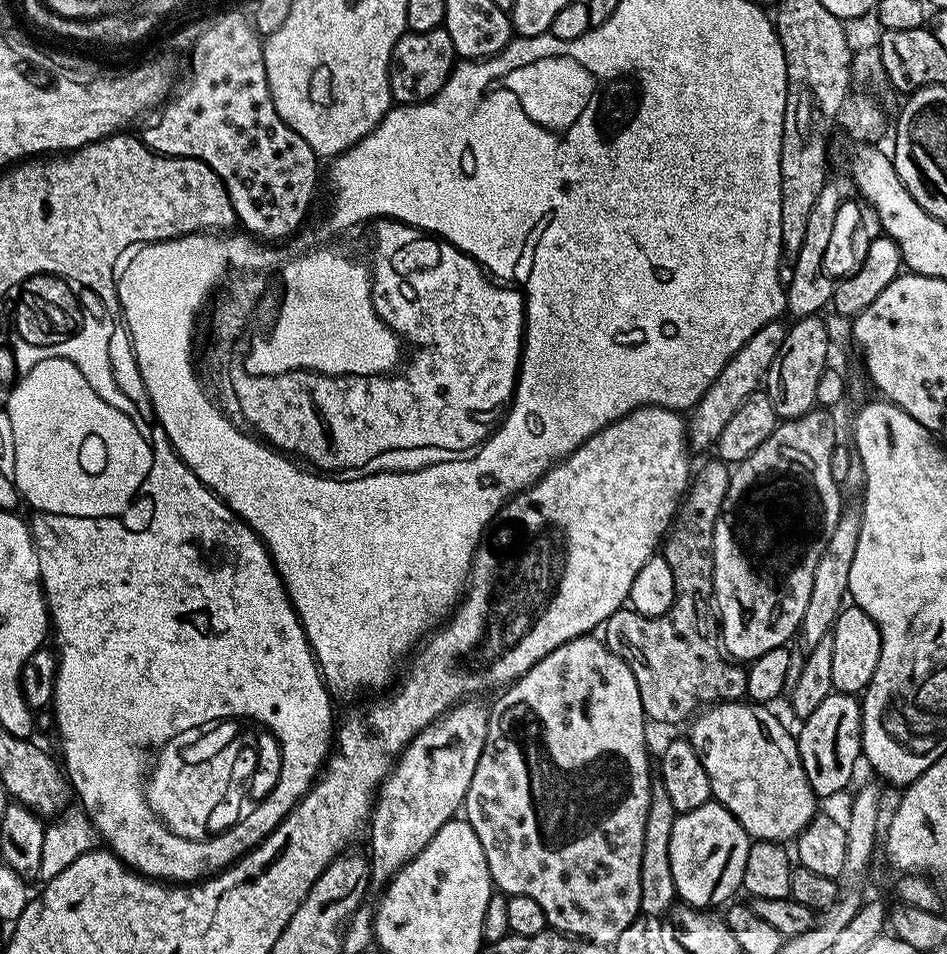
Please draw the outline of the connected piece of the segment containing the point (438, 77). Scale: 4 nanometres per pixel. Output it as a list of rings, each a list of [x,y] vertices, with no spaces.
[[[443,26],[425,32],[405,31],[394,46],[388,67],[388,81],[393,101],[401,105],[421,104],[433,100],[446,86],[452,69],[457,63],[458,57],[454,44]]]

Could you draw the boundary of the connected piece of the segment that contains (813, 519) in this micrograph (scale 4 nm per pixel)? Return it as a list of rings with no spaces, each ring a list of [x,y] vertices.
[[[813,410],[796,420],[777,423],[770,438],[731,469],[730,490],[715,522],[712,598],[722,647],[733,661],[751,662],[770,650],[785,647],[787,640],[797,635],[806,602],[810,602],[815,567],[844,509],[841,485],[830,474],[830,458],[838,440],[836,424],[827,414]]]

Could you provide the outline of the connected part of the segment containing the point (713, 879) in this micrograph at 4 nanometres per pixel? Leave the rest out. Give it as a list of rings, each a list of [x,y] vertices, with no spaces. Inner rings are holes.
[[[709,802],[698,806],[698,810],[679,813],[670,833],[669,846],[677,897],[701,910],[715,909],[715,904],[727,905],[744,883],[749,843],[748,831],[721,804]]]

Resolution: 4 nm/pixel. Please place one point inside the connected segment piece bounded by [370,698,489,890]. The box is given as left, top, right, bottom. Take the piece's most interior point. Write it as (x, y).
(427, 785)

